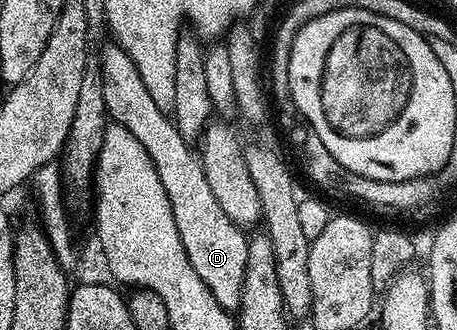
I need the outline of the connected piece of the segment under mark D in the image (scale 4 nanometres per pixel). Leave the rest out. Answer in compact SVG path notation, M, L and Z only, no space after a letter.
M109 43L97 54L100 63L100 75L104 79L104 107L106 116L113 124L123 125L148 151L156 167L157 175L164 184L164 191L168 195L169 205L172 207L173 219L176 220L177 231L180 232L181 242L184 243L186 257L192 264L193 270L209 288L216 301L228 311L237 310L241 306L242 294L245 290L246 269L249 265L249 238L244 235L245 230L231 221L224 209L216 200L206 175L203 171L201 158L192 150L191 142L180 135L177 124L172 120L171 114L164 111L152 99L148 87L144 87L144 79L140 79L140 71L136 63L132 63L130 53L124 51L121 45Z

